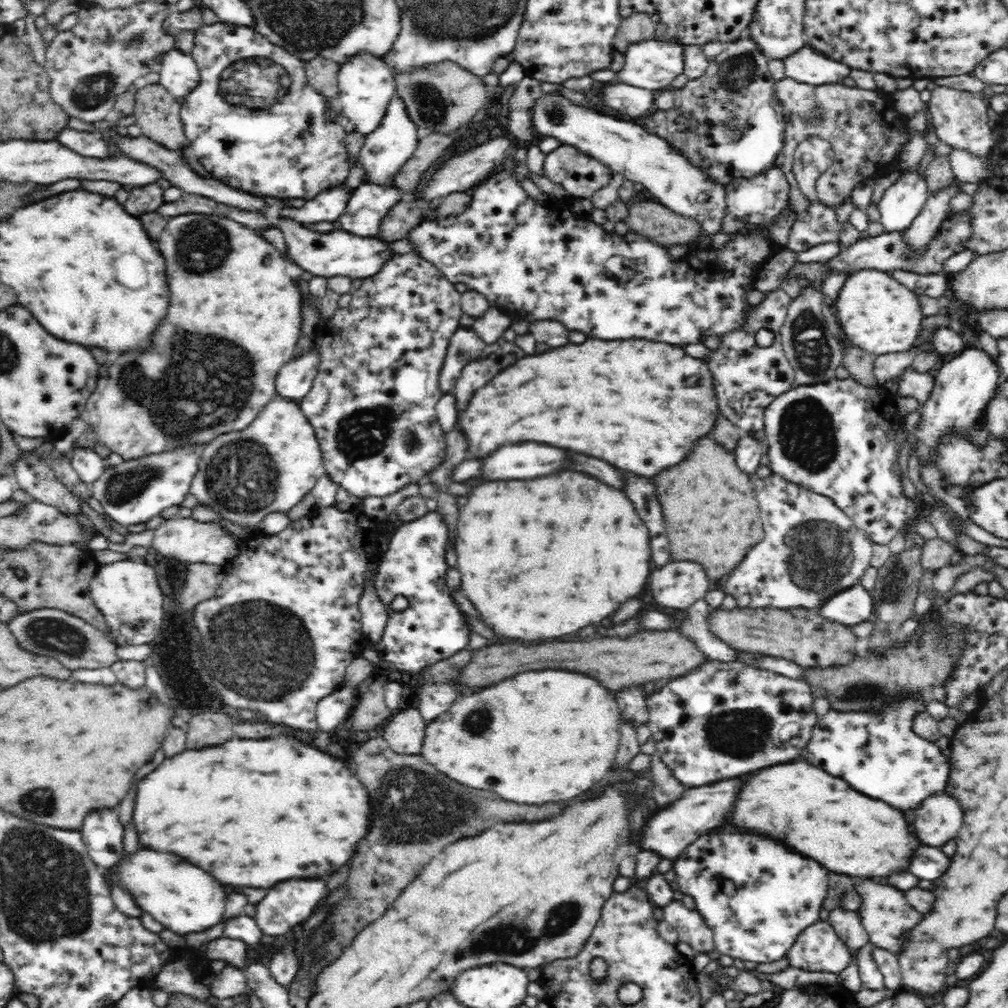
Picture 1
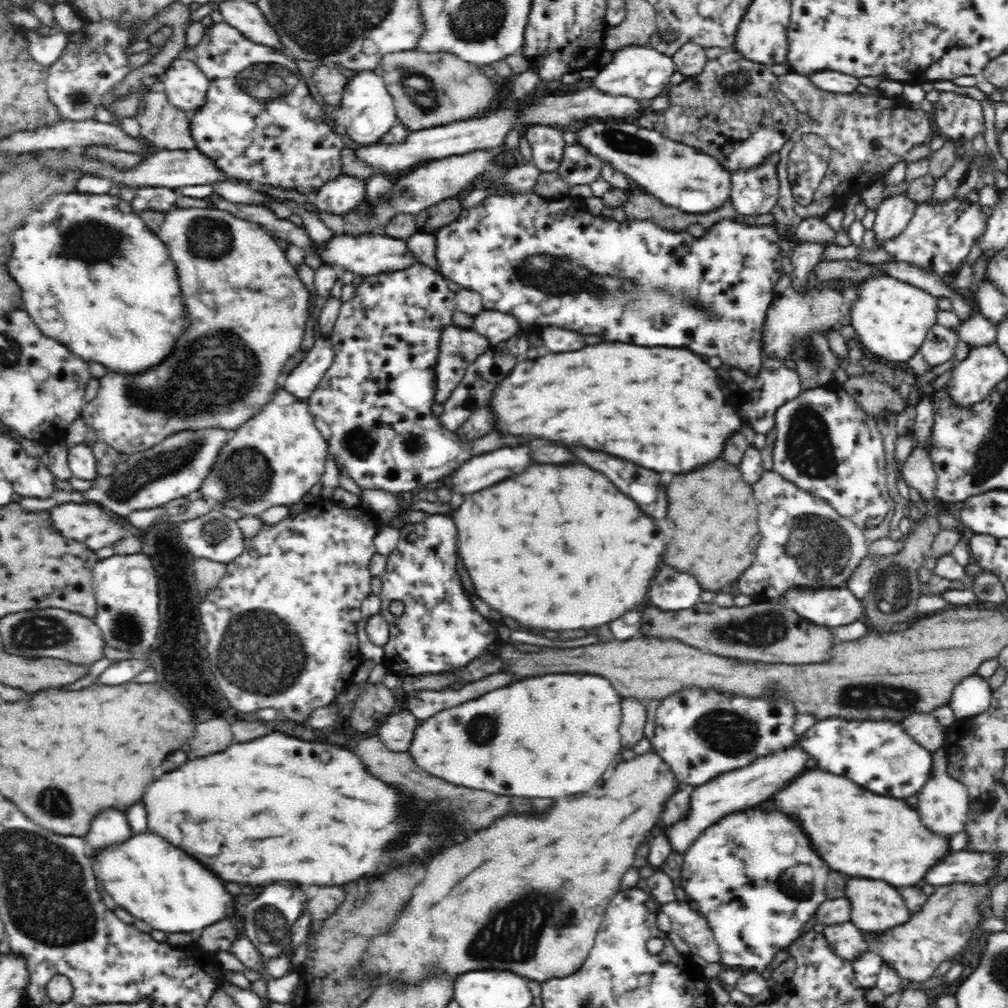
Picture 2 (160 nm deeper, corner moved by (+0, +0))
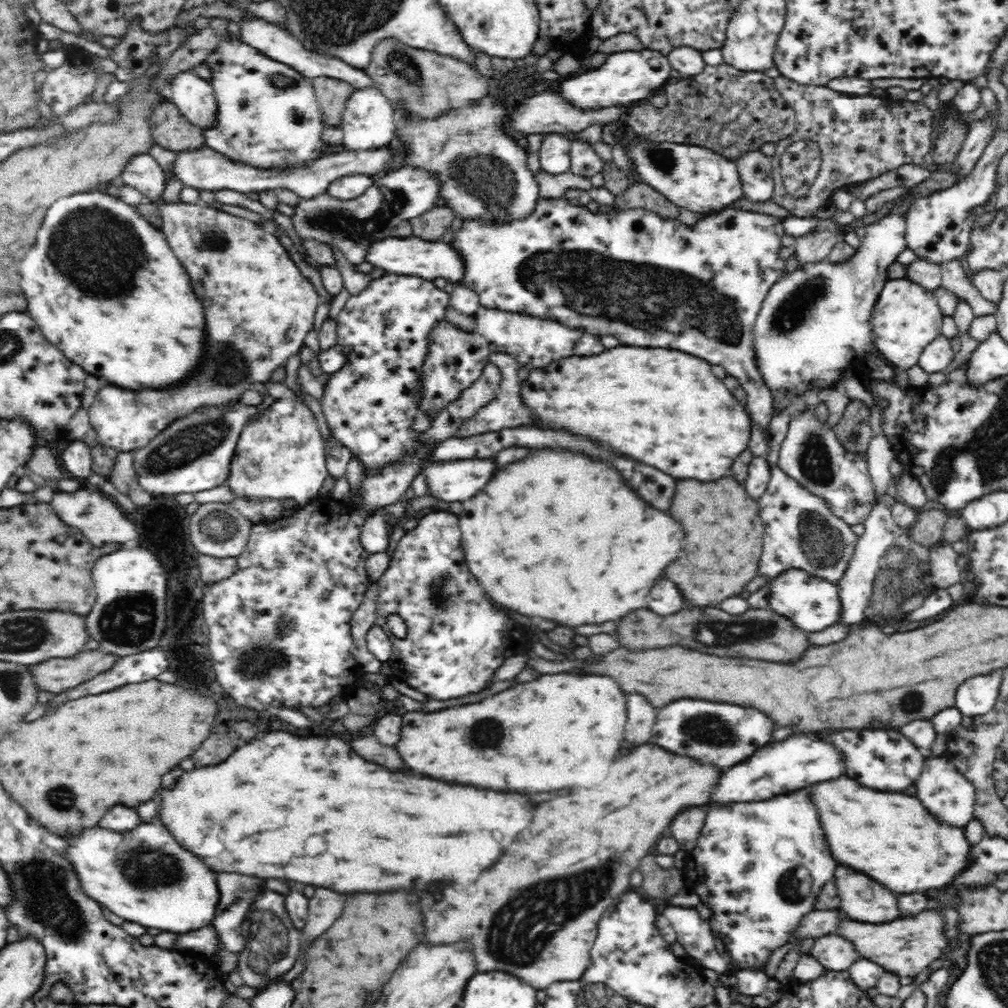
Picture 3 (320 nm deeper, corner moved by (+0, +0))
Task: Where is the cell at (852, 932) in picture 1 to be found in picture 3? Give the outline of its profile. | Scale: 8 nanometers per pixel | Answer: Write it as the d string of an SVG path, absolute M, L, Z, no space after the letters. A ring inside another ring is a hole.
M830 933L814 938L810 955L824 968L846 970L860 958L854 942L838 933Z

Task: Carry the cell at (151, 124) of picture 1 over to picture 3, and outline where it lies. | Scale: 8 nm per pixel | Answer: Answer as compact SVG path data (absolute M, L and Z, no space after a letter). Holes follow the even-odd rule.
M164 99L153 108L148 125L155 145L176 153L205 147L203 130L191 124L172 101Z

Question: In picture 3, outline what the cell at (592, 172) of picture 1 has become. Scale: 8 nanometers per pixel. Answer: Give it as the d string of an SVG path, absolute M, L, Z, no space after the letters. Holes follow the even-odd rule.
M575 138L569 153L571 161L568 172L574 177L590 179L602 172L603 162L590 143Z

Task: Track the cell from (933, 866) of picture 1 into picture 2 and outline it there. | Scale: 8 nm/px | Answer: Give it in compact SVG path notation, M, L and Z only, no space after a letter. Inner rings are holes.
M954 851L940 858L934 866L930 866L924 874L924 882L940 886L956 881L985 883L998 866L997 858L991 854Z

